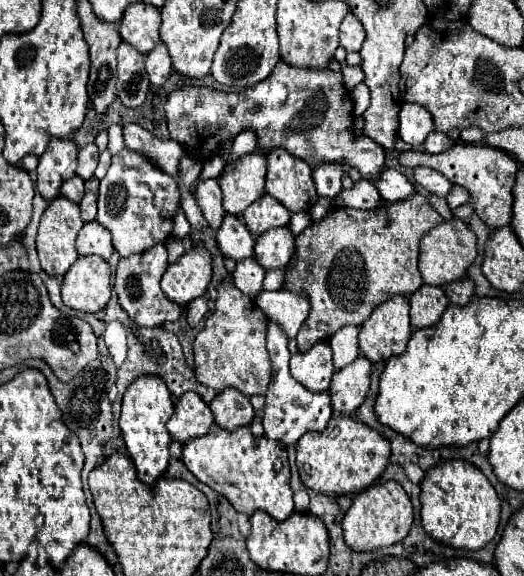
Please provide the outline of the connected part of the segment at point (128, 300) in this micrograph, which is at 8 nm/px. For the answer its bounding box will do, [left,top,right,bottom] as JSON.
[114,243,182,327]

